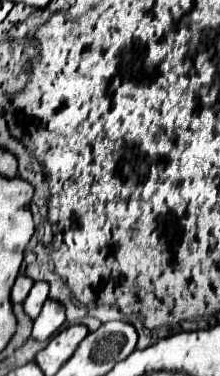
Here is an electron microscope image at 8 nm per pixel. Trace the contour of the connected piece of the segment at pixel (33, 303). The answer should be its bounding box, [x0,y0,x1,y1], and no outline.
[24,281,48,321]

